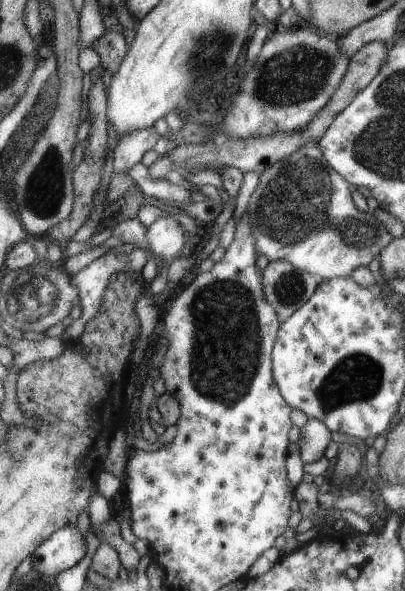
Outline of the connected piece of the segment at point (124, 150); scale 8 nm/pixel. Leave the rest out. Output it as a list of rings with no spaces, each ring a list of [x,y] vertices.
[[[149,126],[142,130],[135,130],[125,138],[119,138],[113,150],[112,172],[124,173],[129,166],[139,162],[145,151],[153,149],[159,137],[155,128]]]

